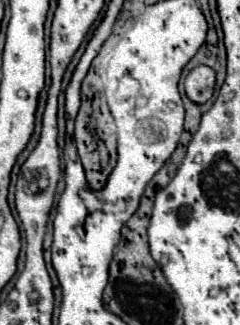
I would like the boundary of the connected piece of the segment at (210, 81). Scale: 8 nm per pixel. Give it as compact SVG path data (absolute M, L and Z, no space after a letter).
M198 65L188 73L188 77L184 81L184 89L186 89L186 95L190 101L206 103L214 93L214 83L216 83L214 71L206 65Z

